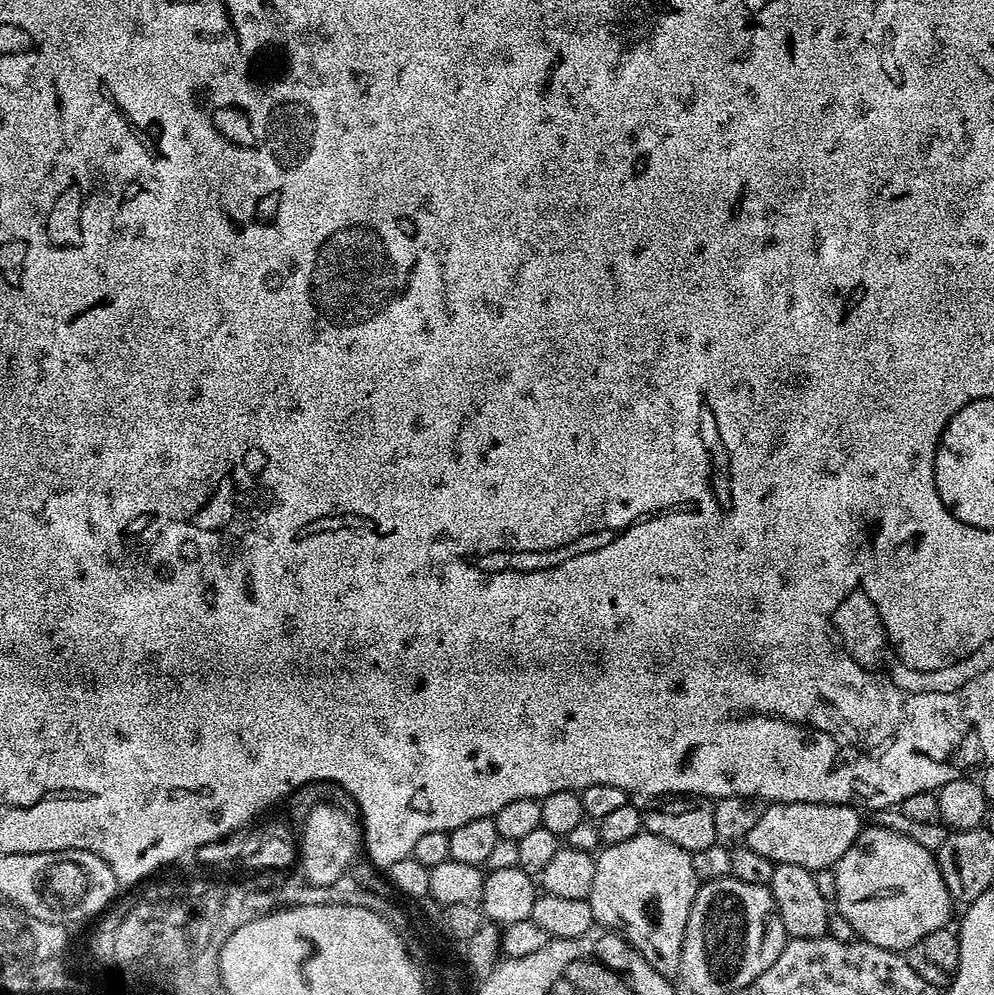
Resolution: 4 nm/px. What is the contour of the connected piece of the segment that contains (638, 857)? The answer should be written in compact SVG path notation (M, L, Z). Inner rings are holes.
M641 830L627 842L601 847L595 857L594 886L587 898L593 921L623 934L654 970L675 977L680 971L686 918L698 887L692 853Z

